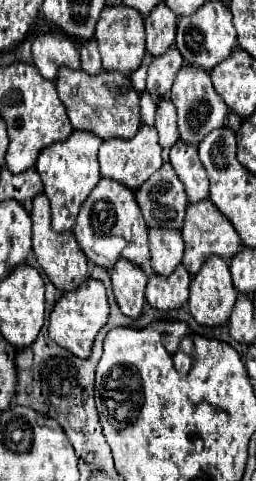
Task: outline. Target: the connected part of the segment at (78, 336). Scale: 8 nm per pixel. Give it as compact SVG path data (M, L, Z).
M87 279L79 289L65 293L53 307L49 317L49 337L57 345L77 355L79 359L89 359L95 335L107 323L107 317L109 317L109 303L103 283L97 279Z

